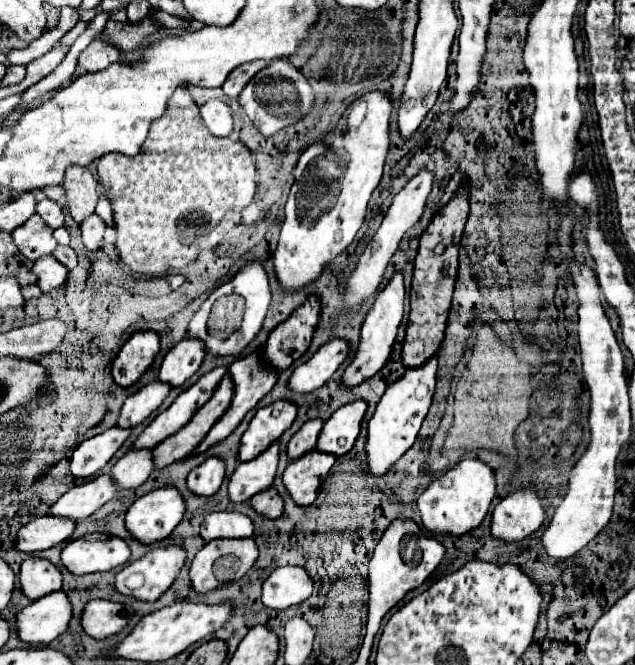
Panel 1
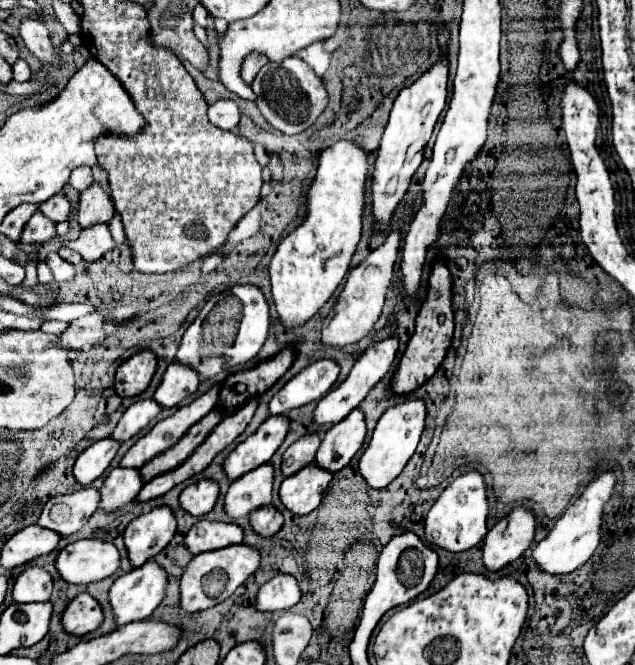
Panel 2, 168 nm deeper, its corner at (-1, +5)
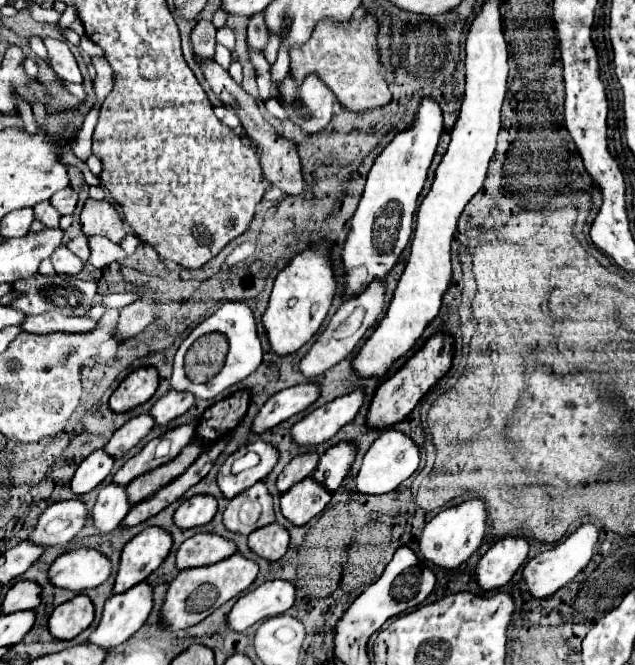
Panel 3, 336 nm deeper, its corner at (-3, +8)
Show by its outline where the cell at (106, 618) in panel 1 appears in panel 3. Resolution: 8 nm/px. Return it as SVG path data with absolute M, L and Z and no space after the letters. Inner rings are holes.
M79 594L63 602L49 616L49 632L57 640L71 640L93 622L93 604L87 596Z

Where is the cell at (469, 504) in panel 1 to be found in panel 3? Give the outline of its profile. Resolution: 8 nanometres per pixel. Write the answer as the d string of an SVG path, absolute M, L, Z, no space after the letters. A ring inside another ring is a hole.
M467 500L455 508L445 508L439 512L419 536L419 554L423 560L443 568L455 570L471 558L471 554L481 546L485 536L485 504L481 500Z

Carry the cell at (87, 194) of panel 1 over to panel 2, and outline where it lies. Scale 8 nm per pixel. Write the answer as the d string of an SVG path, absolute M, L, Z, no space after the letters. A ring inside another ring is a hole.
M93 181L89 189L81 191L79 207L77 207L77 221L83 229L91 227L93 223L107 223L113 217L113 213L115 213L113 203L97 181Z

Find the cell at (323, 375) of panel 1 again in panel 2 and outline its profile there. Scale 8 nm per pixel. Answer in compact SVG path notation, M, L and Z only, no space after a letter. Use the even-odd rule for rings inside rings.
M319 359L301 369L289 379L283 389L275 393L269 403L271 415L287 413L293 407L301 407L311 401L319 401L339 377L339 363L335 359Z

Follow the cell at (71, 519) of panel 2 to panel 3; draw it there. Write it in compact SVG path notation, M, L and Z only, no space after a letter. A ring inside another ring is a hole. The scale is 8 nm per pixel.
M65 500L51 504L39 518L29 542L37 546L65 546L83 528L87 506L81 500Z

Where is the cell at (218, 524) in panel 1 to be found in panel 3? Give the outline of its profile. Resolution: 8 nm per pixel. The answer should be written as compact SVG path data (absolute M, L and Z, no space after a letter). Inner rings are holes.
M195 534L177 552L177 570L217 564L235 554L235 544L217 534Z

